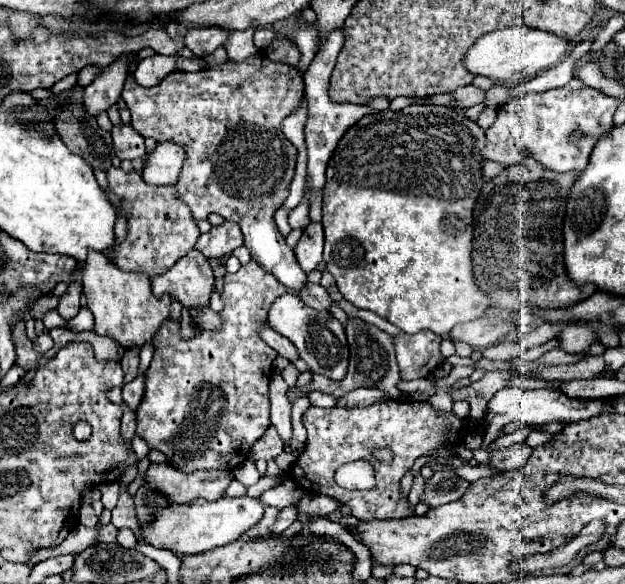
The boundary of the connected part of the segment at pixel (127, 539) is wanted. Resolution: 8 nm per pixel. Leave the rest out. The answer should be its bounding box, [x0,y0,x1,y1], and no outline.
[118,528,136,550]

